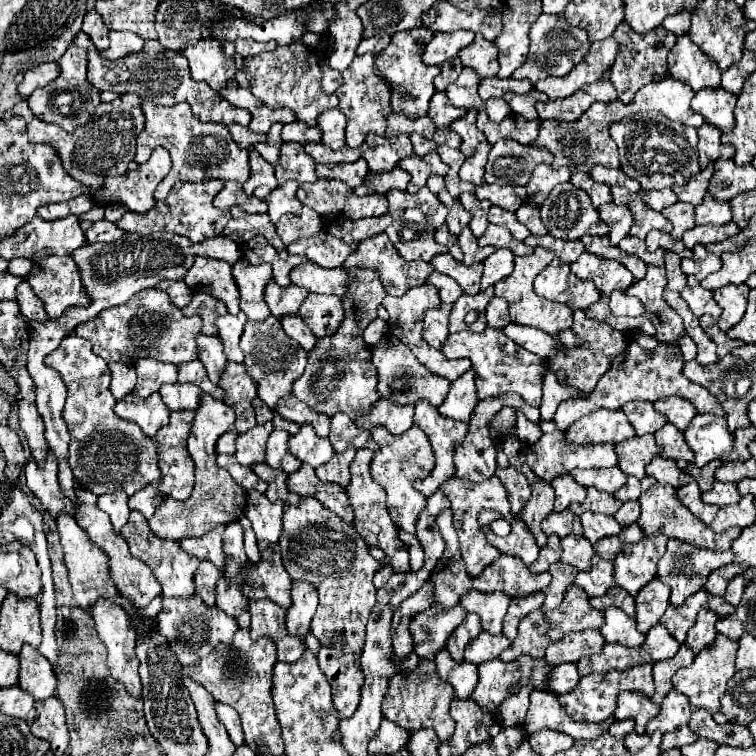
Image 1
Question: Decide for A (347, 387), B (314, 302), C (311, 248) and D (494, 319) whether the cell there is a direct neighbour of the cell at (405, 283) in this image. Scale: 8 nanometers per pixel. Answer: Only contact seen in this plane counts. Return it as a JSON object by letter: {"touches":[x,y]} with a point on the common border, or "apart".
{"A":{"touches":[376,271]},"B":"apart","C":{"touches":[346,258]},"D":"apart"}

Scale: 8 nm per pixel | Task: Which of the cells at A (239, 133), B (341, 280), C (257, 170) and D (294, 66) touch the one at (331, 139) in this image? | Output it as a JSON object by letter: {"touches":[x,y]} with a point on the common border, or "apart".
{"A":"apart","B":"apart","C":"apart","D":{"touches":[322,112]}}

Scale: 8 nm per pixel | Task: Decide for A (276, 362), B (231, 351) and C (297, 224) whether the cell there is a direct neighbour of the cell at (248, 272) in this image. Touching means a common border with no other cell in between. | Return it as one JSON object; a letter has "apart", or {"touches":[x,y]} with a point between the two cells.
{"A":{"touches":[259,321]},"B":{"touches":[245,314]},"C":"apart"}

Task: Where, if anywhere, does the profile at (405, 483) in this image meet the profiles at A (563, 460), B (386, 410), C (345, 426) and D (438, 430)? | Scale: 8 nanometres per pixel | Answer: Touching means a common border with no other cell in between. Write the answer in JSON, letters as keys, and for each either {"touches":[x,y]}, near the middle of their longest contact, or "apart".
{"A":"apart","B":{"touches":[391,431]},"C":{"touches":[374,441]},"D":{"touches":[434,462]}}

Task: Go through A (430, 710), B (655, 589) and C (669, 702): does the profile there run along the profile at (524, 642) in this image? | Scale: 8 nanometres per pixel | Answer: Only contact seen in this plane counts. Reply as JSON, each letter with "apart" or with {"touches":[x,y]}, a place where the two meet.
{"A":"apart","B":"apart","C":"apart"}

